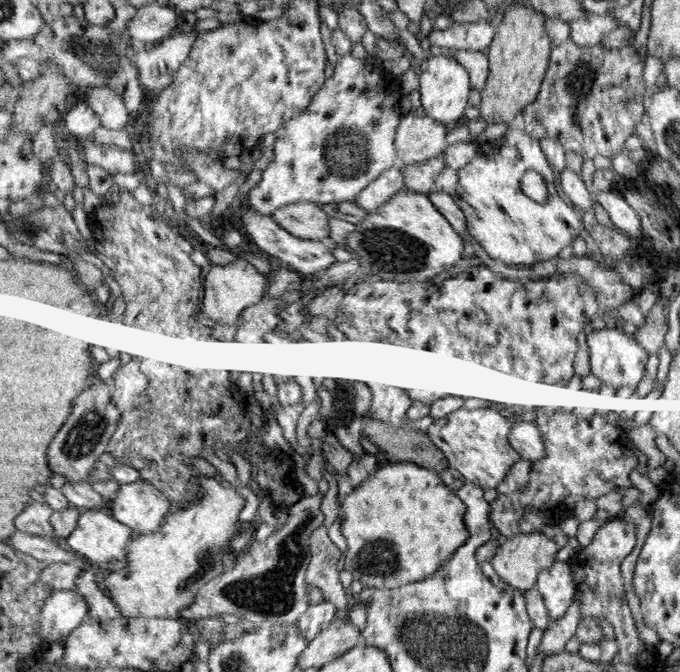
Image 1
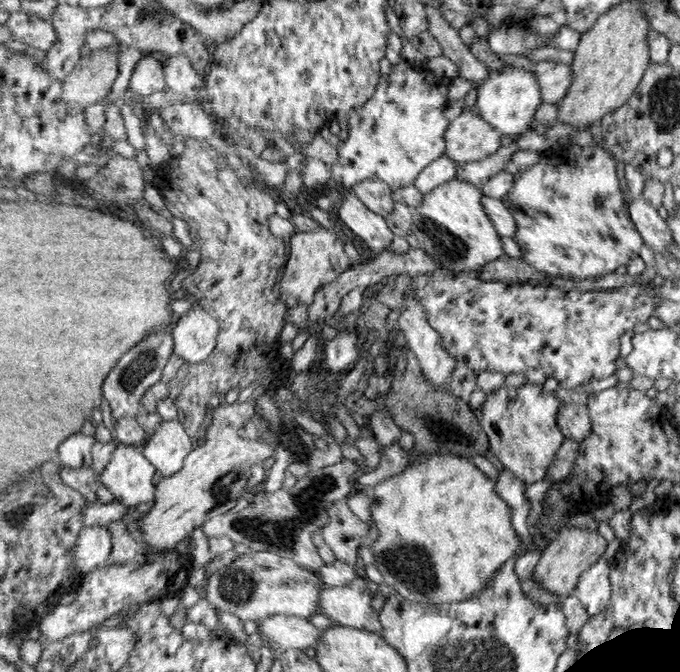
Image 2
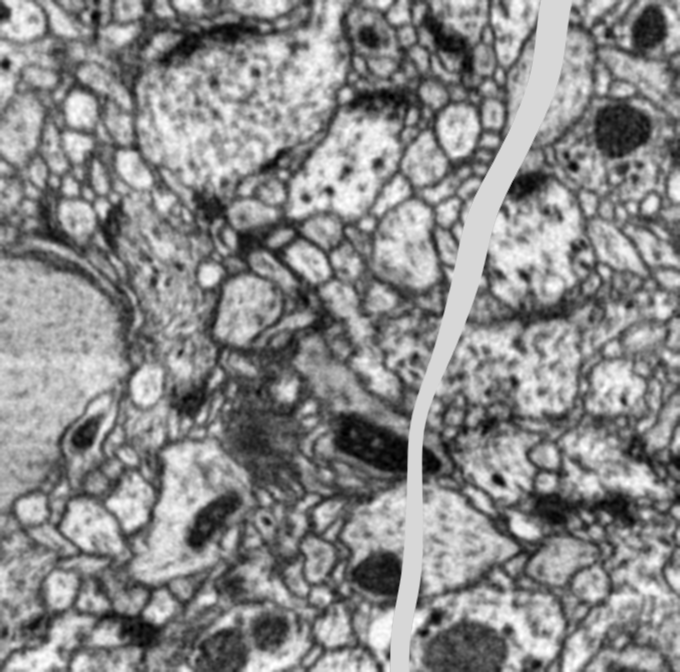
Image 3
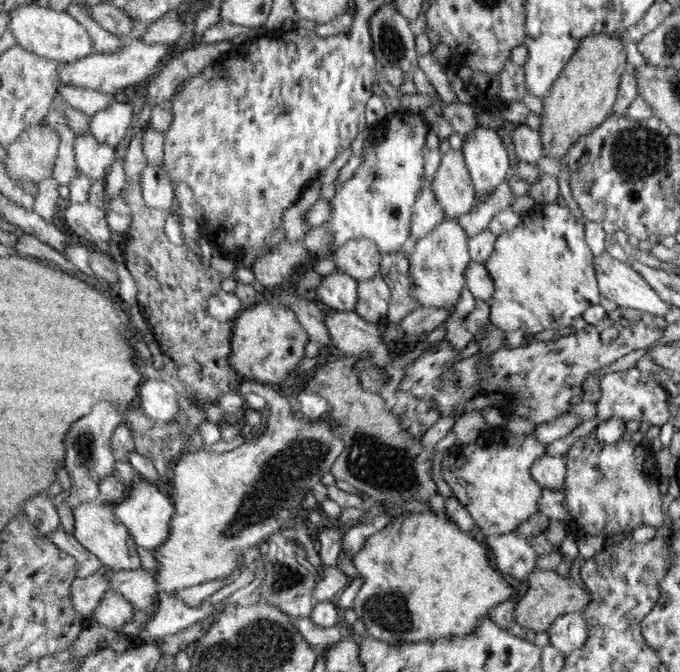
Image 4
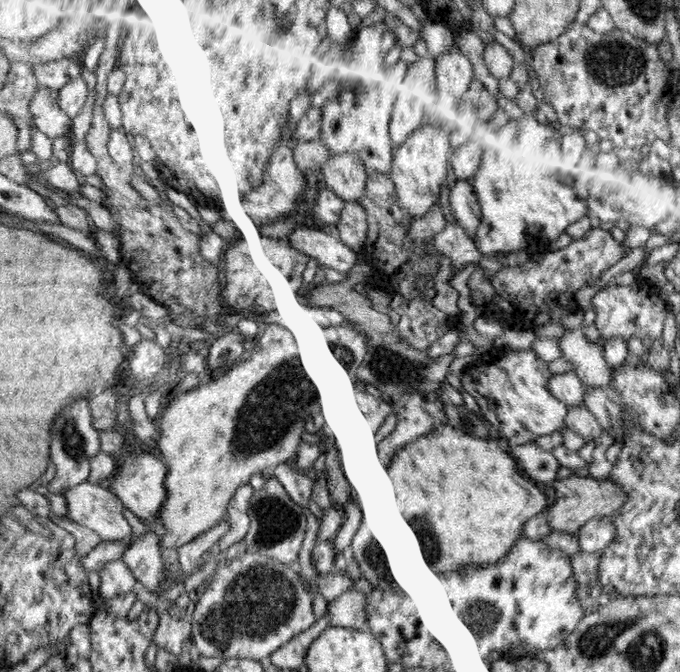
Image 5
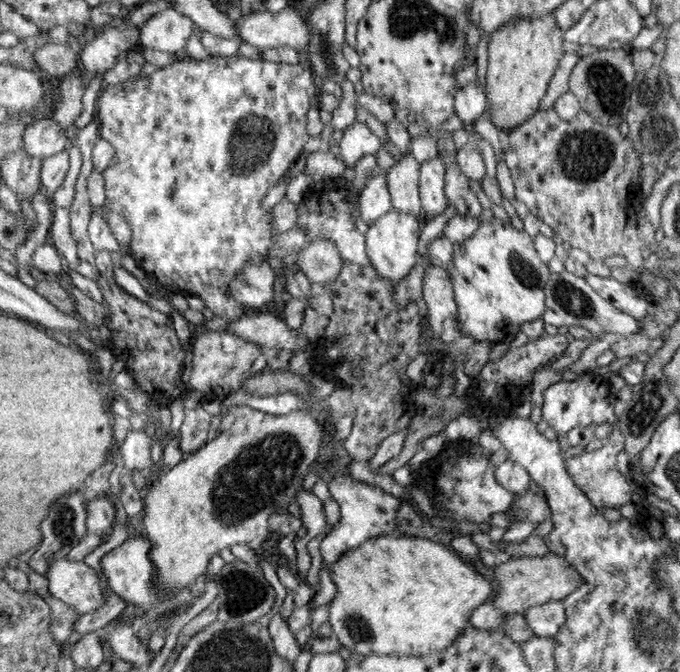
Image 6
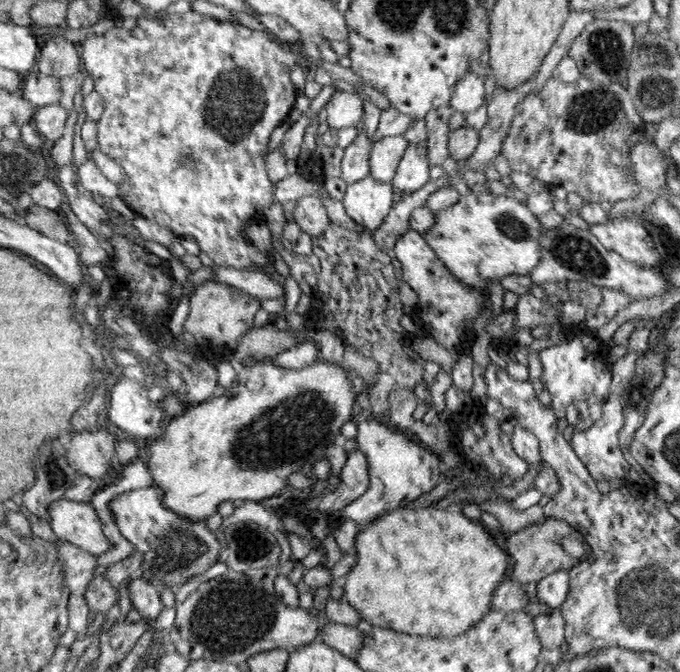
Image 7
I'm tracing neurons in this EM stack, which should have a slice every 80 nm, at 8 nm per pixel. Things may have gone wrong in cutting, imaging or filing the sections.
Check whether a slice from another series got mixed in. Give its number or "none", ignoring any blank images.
none

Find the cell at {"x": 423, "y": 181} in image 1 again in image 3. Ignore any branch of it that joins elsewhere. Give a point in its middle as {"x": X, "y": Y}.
{"x": 435, "y": 195}

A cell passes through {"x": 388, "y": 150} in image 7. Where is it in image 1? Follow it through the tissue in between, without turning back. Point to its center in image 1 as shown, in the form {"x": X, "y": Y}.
{"x": 421, "y": 140}

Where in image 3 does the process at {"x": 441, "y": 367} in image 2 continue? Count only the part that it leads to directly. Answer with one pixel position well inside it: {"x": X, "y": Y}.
{"x": 339, "y": 299}

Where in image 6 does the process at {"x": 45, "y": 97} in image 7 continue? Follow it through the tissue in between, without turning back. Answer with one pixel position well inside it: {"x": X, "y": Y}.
{"x": 46, "y": 137}

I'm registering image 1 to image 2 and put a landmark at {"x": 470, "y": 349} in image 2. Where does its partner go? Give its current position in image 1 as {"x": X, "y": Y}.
{"x": 430, "y": 345}

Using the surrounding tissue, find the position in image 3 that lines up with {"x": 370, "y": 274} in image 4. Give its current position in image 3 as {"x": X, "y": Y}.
{"x": 340, "y": 241}

